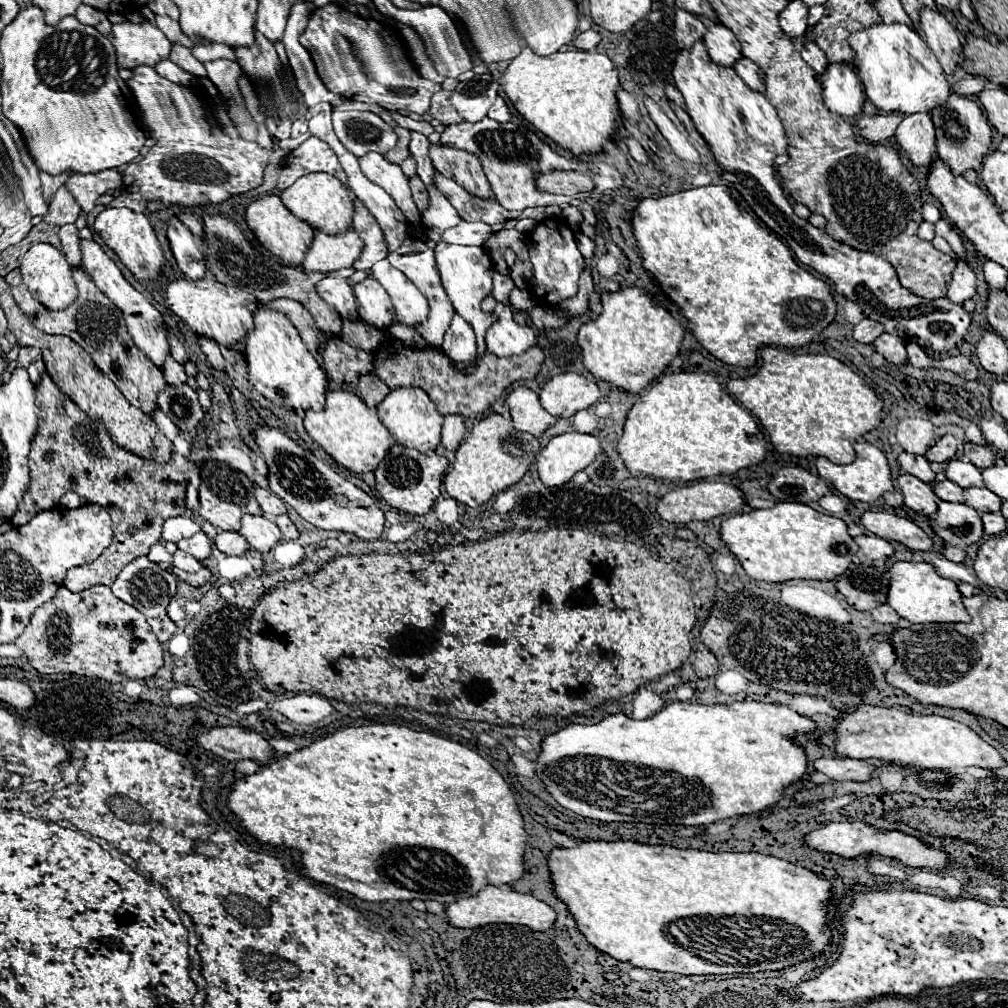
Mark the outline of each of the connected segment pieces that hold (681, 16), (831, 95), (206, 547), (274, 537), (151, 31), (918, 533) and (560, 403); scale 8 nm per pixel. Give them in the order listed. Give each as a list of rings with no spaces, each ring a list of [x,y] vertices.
[[[676,8],[674,12],[674,38],[680,48],[690,48],[706,32],[706,26],[696,20],[690,12]]]
[[[846,62],[830,64],[826,68],[822,74],[822,98],[834,114],[844,118],[862,114],[862,104],[866,100],[854,68]]]
[[[198,532],[196,536],[180,540],[178,548],[184,550],[184,552],[188,552],[188,554],[192,554],[200,562],[204,562],[206,558],[210,558],[210,554],[212,554],[212,542],[210,542],[210,538],[204,532]]]
[[[246,514],[242,518],[242,528],[240,528],[240,534],[258,550],[258,552],[268,552],[280,538],[280,528],[270,520],[270,518],[264,518],[264,516],[250,516]]]
[[[126,20],[114,24],[108,38],[116,48],[118,66],[128,70],[134,70],[136,66],[154,66],[160,60],[166,60],[172,48],[166,34],[152,22],[132,24]]]
[[[864,512],[862,514],[862,524],[868,532],[884,538],[884,540],[894,540],[910,550],[930,550],[932,540],[910,520],[890,514],[890,512]]]
[[[574,372],[554,376],[540,392],[544,410],[556,418],[570,418],[576,412],[590,408],[598,400],[600,388],[596,386],[596,382]]]

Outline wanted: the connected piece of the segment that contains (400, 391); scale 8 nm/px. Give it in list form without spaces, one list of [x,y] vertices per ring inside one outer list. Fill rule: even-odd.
[[[396,388],[392,390],[378,406],[378,416],[382,424],[390,430],[390,434],[396,438],[398,444],[406,448],[416,448],[418,452],[436,450],[440,444],[440,432],[442,432],[442,416],[436,410],[436,404],[428,398],[428,394],[422,388]]]

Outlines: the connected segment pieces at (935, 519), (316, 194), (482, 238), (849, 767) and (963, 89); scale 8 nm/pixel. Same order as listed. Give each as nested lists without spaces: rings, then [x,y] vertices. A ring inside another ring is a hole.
[[[938,502],[938,510],[930,516],[934,534],[944,542],[944,558],[952,562],[964,562],[970,544],[978,542],[984,534],[978,512],[966,504]]]
[[[314,172],[298,178],[290,188],[280,192],[280,198],[284,206],[300,220],[308,222],[314,230],[322,230],[326,234],[342,234],[350,228],[352,224],[352,212],[354,204],[350,198],[350,190],[340,184],[336,176],[324,174],[324,172]]]
[[[462,220],[458,226],[448,228],[442,234],[442,240],[448,244],[466,244],[466,246],[484,246],[490,238],[492,228],[484,222],[466,222]]]
[[[816,758],[812,762],[816,772],[826,774],[832,780],[868,780],[880,766],[878,760],[852,760],[852,758]]]
[[[966,76],[952,84],[952,92],[960,96],[976,96],[980,90],[984,90],[984,78],[980,76]]]

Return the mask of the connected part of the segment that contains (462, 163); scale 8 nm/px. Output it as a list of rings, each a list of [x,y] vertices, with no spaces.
[[[430,144],[430,160],[440,174],[456,180],[456,184],[470,194],[480,196],[482,200],[494,200],[482,164],[470,152],[444,144]]]

